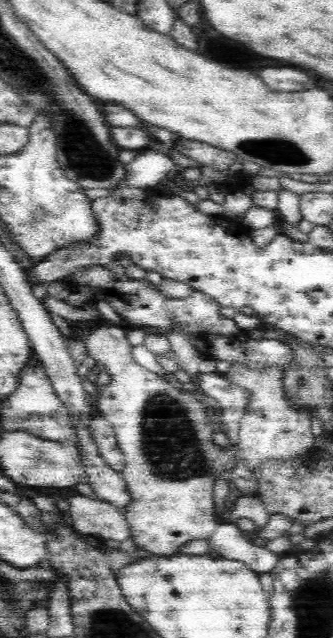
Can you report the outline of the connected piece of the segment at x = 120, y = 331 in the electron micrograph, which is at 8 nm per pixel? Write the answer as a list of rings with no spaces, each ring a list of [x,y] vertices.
[[[112,325],[107,326],[97,326],[93,327],[92,332],[87,336],[85,340],[85,346],[87,347],[88,355],[96,362],[101,362],[105,364],[106,372],[111,375],[111,382],[107,386],[103,386],[99,389],[99,400],[97,413],[101,413],[103,417],[107,419],[107,422],[111,423],[113,426],[113,431],[115,431],[115,437],[117,437],[117,443],[125,455],[125,468],[120,471],[121,477],[126,482],[126,492],[128,492],[128,498],[130,501],[124,506],[122,514],[124,520],[129,527],[129,534],[134,544],[141,549],[147,550],[153,554],[173,554],[174,550],[180,550],[180,546],[183,546],[185,542],[189,540],[203,540],[203,538],[210,538],[210,536],[219,528],[217,514],[215,512],[215,507],[213,503],[213,488],[215,488],[215,482],[217,482],[217,474],[223,477],[224,472],[232,472],[233,468],[237,464],[243,464],[245,468],[248,468],[252,473],[267,460],[280,460],[280,462],[291,462],[293,458],[301,458],[305,456],[307,452],[310,452],[314,448],[314,436],[311,431],[311,419],[309,415],[304,411],[304,407],[300,406],[300,403],[291,401],[291,395],[286,392],[284,387],[284,371],[278,366],[263,366],[263,368],[249,368],[246,364],[231,364],[230,372],[227,378],[229,378],[229,383],[241,387],[247,391],[249,398],[246,406],[246,413],[243,416],[241,435],[242,439],[239,442],[233,444],[228,444],[225,447],[215,445],[213,442],[213,428],[211,427],[212,421],[207,418],[207,409],[203,406],[201,401],[197,401],[197,398],[191,393],[184,390],[178,390],[173,388],[173,386],[167,382],[165,379],[161,378],[156,373],[143,368],[141,365],[135,362],[132,357],[131,351],[132,346],[127,342],[127,327],[125,325]]]

